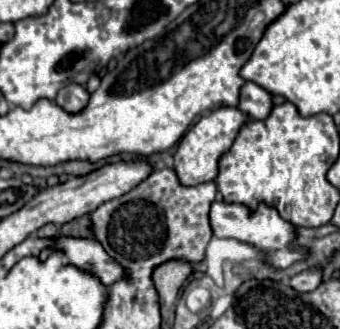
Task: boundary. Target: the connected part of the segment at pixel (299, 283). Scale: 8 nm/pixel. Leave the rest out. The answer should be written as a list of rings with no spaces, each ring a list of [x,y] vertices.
[[[314,269],[314,271],[304,271],[304,273],[298,273],[290,279],[290,287],[294,291],[300,291],[300,293],[308,293],[308,291],[314,291],[318,285],[320,285],[320,269]]]

